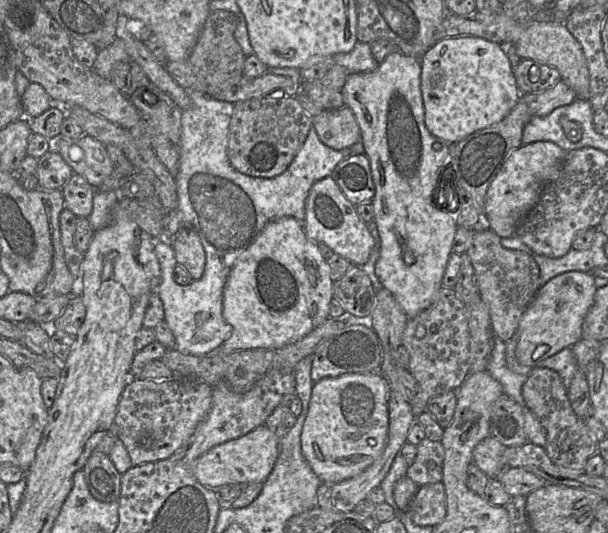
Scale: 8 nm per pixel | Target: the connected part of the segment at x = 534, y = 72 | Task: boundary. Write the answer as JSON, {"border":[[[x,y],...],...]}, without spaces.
{"border":[[[521,59],[512,71],[520,94],[539,93],[561,81],[557,69],[531,59]]]}

